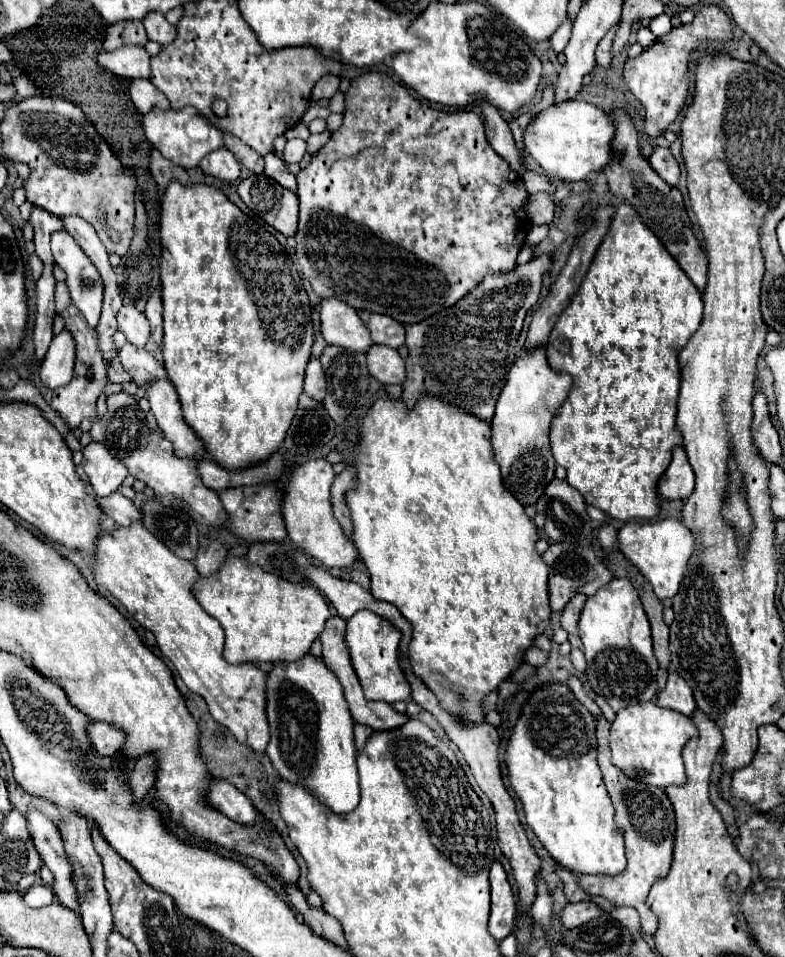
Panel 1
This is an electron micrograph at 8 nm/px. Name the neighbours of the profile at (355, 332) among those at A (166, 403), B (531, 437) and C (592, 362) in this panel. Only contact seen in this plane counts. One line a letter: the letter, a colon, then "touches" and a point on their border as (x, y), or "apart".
A: apart
B: apart
C: apart

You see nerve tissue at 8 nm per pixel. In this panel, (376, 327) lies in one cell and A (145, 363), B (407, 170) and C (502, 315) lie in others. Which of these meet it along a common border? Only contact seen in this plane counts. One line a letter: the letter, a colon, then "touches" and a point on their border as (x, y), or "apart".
A: apart
B: touches (383, 314)
C: touches (405, 335)

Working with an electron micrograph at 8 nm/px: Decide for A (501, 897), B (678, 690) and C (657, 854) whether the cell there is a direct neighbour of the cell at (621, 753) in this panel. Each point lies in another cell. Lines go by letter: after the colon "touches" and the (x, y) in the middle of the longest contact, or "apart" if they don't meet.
A: apart
B: touches (671, 708)
C: touches (622, 770)

